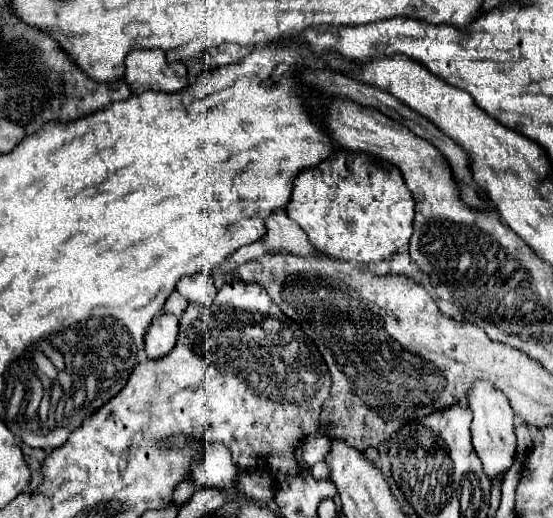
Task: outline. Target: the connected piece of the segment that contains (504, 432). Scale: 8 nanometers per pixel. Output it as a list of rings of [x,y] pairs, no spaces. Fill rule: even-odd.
[[[485,380],[473,382],[469,388],[469,408],[473,412],[473,422],[471,422],[471,434],[473,434],[473,448],[483,462],[485,474],[489,478],[495,478],[497,474],[507,472],[513,462],[515,462],[515,430],[513,430],[513,408],[509,406],[509,400],[501,390],[491,386]]]

